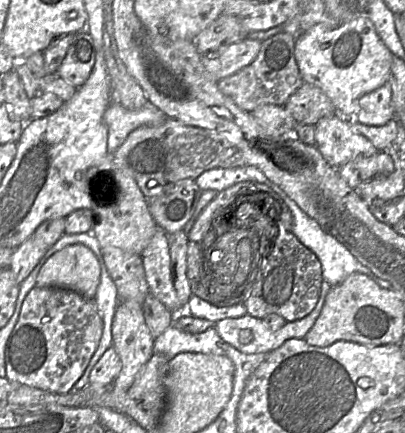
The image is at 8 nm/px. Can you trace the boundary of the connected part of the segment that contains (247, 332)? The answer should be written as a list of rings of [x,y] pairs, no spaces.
[[[322,281],[320,287],[320,293],[318,301],[313,310],[305,317],[295,320],[286,321],[286,323],[279,329],[271,329],[265,325],[262,319],[253,317],[249,314],[245,314],[237,318],[225,318],[216,322],[213,327],[217,330],[219,336],[227,343],[232,345],[238,351],[245,354],[256,354],[256,353],[269,353],[274,349],[278,348],[281,344],[291,338],[304,338],[307,332],[314,325],[318,318],[322,307],[325,302],[325,298],[332,288],[326,281]]]

